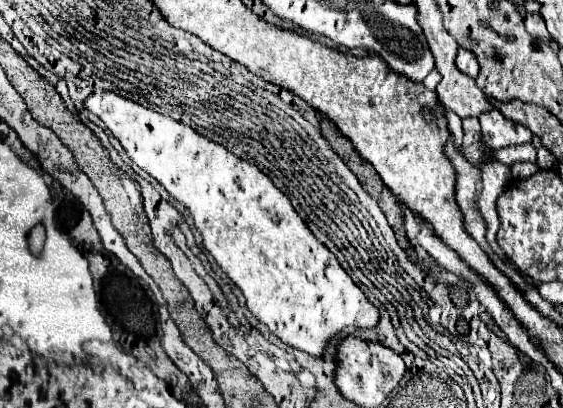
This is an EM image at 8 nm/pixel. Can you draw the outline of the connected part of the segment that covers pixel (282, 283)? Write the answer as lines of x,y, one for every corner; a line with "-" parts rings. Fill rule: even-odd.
111,91
89,95
85,109
95,113
109,127
109,131
117,137
117,141
123,145
129,159
137,167
147,171
157,183
165,187
171,197
175,197
191,211
195,227
203,235
205,249
215,257
229,279
241,289
247,301
247,309
283,343
319,357
323,355
323,349
329,343
331,335
335,335
337,331
345,327
367,329
377,325
379,309
367,301
363,291
343,271
335,255
309,231
287,195
281,193
273,185
273,181
255,165
231,155
225,147
211,143
207,137
195,133
185,123
145,109

